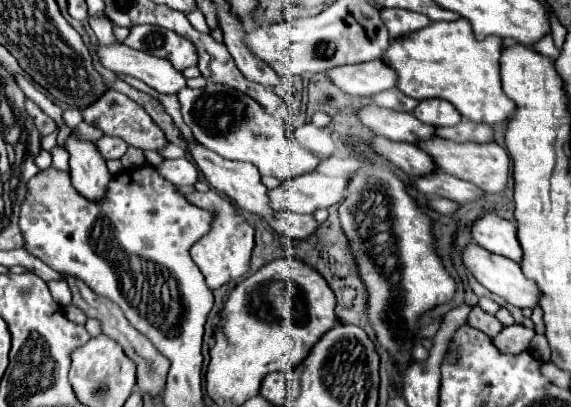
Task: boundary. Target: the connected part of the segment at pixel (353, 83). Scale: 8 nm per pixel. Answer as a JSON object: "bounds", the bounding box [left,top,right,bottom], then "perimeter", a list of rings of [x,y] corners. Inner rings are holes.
{"bounds":[326,59,396,97],"perimeter":[[[380,59],[334,67],[326,75],[340,91],[358,97],[372,97],[396,85],[396,73],[390,67],[384,67]]]}

